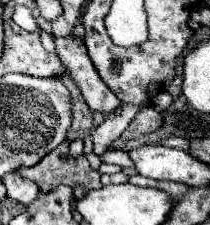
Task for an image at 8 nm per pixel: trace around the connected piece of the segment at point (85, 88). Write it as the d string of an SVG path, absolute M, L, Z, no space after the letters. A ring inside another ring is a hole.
M70 34L70 36L54 36L56 54L66 68L66 74L76 82L82 98L86 100L90 112L100 112L108 116L110 112L118 110L122 102L106 88L102 78L92 66L92 60L86 54L84 40Z

